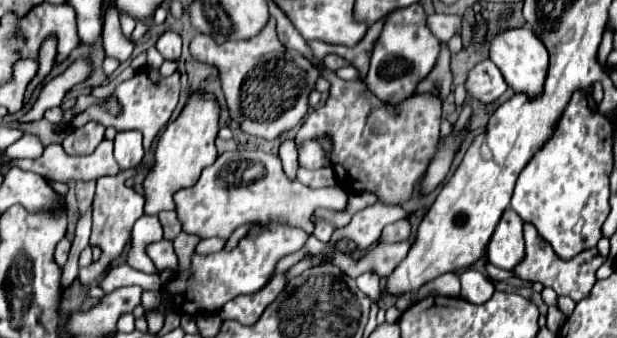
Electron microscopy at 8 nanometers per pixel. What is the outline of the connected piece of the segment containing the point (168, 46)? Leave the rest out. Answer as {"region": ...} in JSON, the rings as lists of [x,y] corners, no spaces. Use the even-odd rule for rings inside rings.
{"region":[[[166,31],[156,41],[156,49],[162,53],[164,59],[178,59],[180,57],[180,49],[182,49],[182,39],[174,31]]]}

